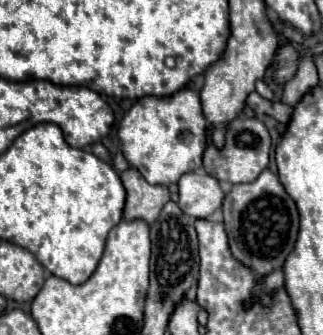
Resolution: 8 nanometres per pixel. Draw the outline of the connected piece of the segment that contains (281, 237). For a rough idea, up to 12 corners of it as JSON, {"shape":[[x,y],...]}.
{"shape":[[264,170],[222,210],[230,252],[260,278],[284,266],[298,210]]}

